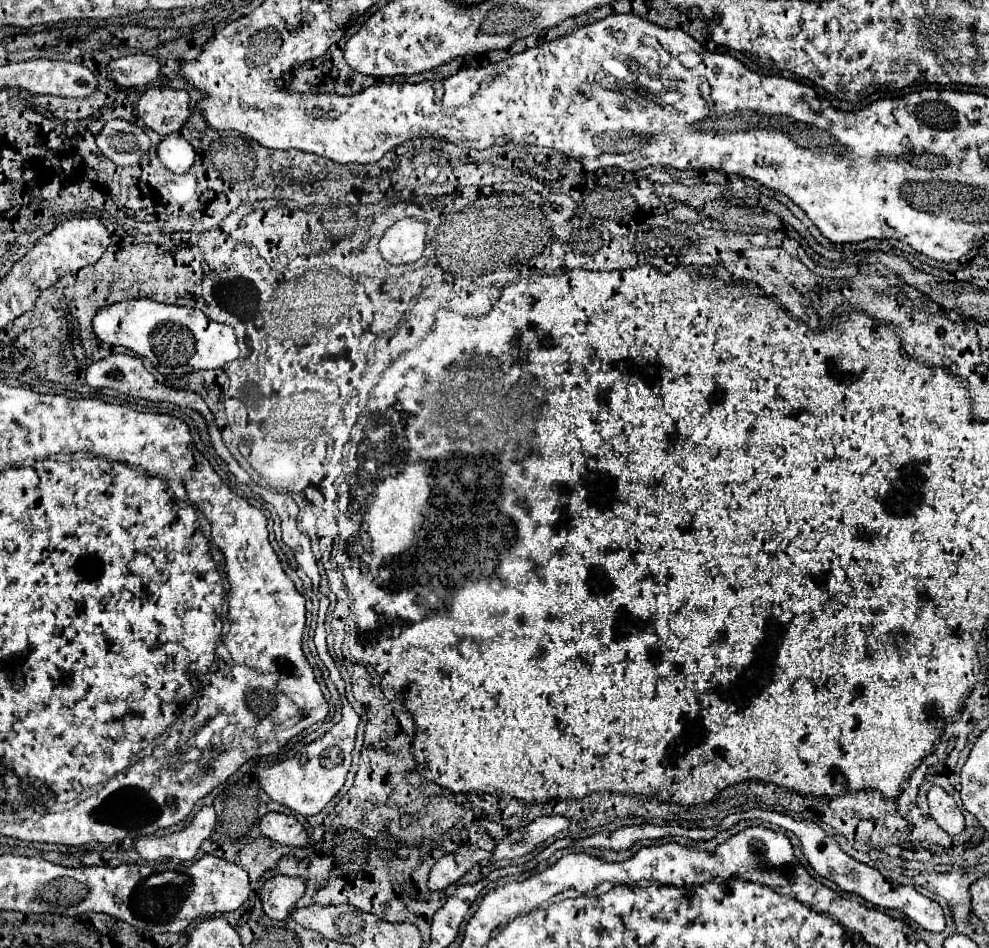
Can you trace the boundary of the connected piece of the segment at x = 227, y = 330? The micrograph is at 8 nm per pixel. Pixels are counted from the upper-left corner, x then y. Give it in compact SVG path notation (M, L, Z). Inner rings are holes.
M127 299L101 307L93 317L93 331L109 345L123 345L129 351L147 357L163 375L219 369L239 357L239 345L231 325L211 321L205 313L191 307L165 305L151 299Z

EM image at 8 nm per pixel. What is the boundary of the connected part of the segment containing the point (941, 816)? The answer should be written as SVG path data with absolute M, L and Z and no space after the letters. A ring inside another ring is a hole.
M933 785L929 789L927 801L929 801L929 809L931 809L933 819L937 821L937 825L943 831L947 831L949 835L959 835L963 831L963 827L965 827L963 815L959 811L955 799L945 789Z

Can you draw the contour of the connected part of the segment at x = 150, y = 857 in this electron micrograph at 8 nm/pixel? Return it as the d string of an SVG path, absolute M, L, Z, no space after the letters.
M203 807L181 831L163 837L137 837L135 849L145 861L163 861L163 859L189 861L195 857L201 843L211 835L213 827L215 827L215 811L213 807Z

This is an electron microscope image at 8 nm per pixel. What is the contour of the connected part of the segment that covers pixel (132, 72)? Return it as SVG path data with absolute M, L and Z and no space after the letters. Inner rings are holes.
M123 55L117 59L117 81L125 87L141 87L157 77L159 63L151 55Z

